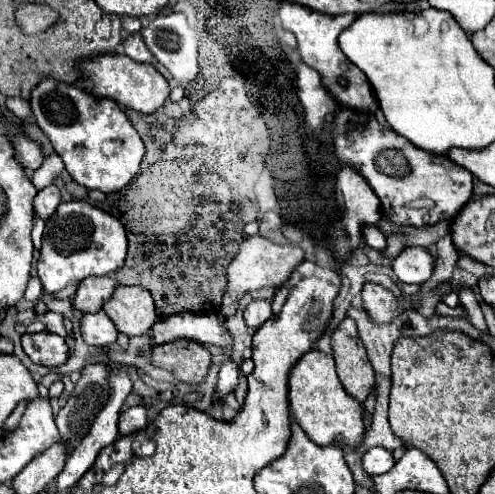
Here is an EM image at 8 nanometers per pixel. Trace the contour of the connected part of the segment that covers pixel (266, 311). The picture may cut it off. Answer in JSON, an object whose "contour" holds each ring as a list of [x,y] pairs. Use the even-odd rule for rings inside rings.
{"contour":[[[253,300],[247,308],[245,308],[245,322],[249,328],[261,328],[265,324],[265,320],[269,320],[273,316],[271,312],[271,302],[269,300]]]}

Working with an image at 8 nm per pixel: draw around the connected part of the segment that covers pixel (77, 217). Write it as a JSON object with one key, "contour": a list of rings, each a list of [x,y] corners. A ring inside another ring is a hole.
{"contour":[[[85,200],[61,202],[55,214],[45,222],[43,246],[37,260],[37,276],[43,284],[43,292],[61,300],[75,296],[77,286],[87,276],[105,276],[117,272],[127,254],[127,236],[123,224],[103,212],[97,206],[91,206]]]}

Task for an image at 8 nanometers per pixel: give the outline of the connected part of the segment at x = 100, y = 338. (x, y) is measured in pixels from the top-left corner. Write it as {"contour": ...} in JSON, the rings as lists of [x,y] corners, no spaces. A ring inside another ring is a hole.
{"contour":[[[95,312],[95,314],[83,314],[81,318],[81,336],[89,346],[109,346],[117,340],[117,328],[115,324],[107,318],[107,314]]]}

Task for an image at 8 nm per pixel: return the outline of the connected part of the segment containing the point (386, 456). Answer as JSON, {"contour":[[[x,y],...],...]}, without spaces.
{"contour":[[[369,448],[363,454],[363,470],[369,476],[385,474],[391,468],[393,468],[393,454],[389,450],[385,450],[385,448]]]}

